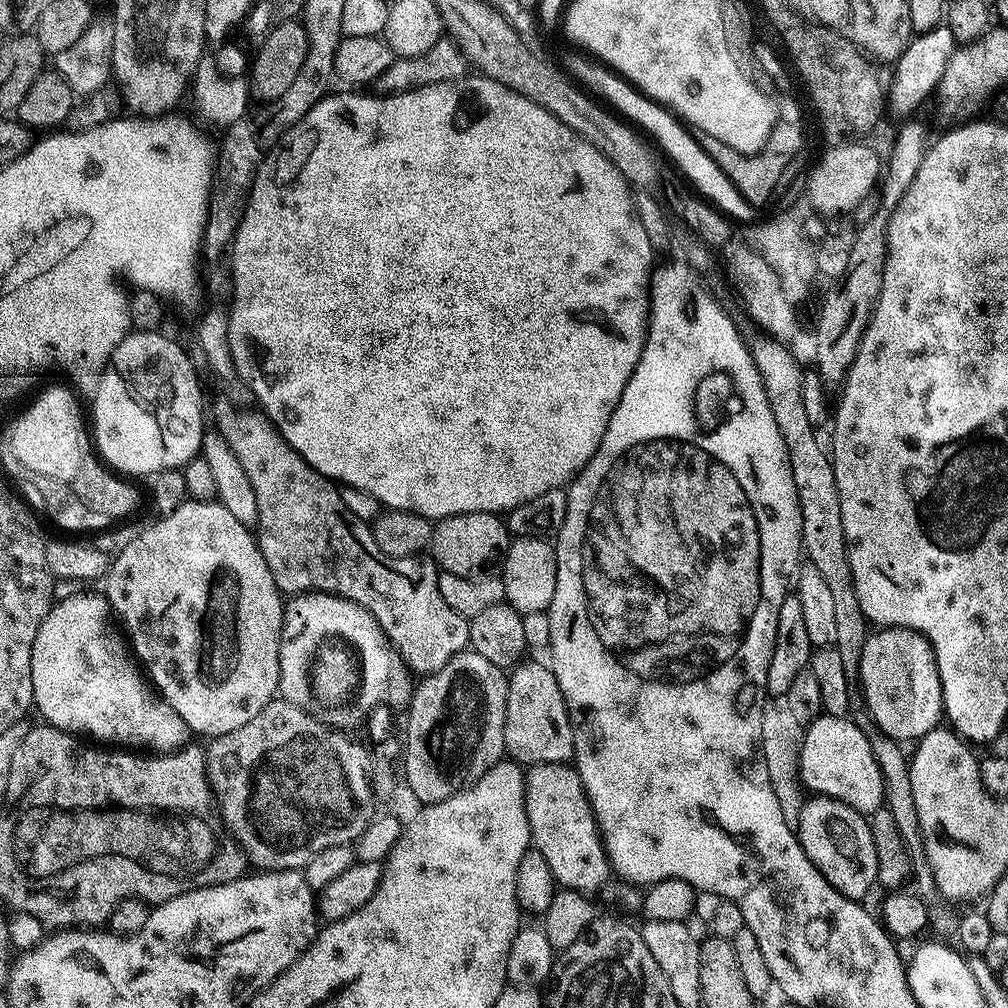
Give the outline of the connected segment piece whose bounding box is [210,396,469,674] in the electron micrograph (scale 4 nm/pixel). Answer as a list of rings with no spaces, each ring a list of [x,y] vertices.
[[[222,396],[210,412],[211,415],[212,412],[216,415],[215,431],[220,433],[226,446],[230,446],[242,470],[246,470],[250,486],[254,486],[254,498],[258,498],[258,543],[266,558],[266,566],[270,566],[270,574],[274,574],[274,582],[281,593],[330,592],[334,596],[345,596],[347,600],[353,600],[379,622],[380,629],[403,656],[404,663],[416,674],[437,672],[451,656],[465,651],[469,647],[469,621],[446,606],[442,590],[438,590],[440,572],[437,565],[428,558],[394,558],[378,550],[371,527],[357,518],[346,506],[346,502],[342,502],[340,488],[327,476],[311,468],[306,458],[302,458],[302,454],[298,454],[298,450],[286,442],[284,435],[264,412],[253,408]]]

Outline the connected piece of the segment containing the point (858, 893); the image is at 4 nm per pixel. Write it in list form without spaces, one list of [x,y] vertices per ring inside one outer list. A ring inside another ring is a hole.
[[[812,794],[807,798],[809,800],[801,806],[796,820],[794,816],[794,831],[806,858],[814,862],[834,890],[854,901],[863,901],[863,896],[876,884],[878,870],[871,823],[855,808],[835,800],[833,796]]]

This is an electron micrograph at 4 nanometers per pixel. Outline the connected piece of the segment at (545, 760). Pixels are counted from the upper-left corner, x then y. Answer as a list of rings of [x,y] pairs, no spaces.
[[[521,662],[508,676],[504,751],[521,766],[563,764],[573,759],[574,734],[568,718],[568,707],[551,667]]]

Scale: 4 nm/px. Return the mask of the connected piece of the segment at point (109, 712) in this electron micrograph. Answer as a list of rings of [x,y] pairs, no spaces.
[[[81,590],[53,603],[32,647],[32,702],[35,711],[40,711],[51,727],[71,732],[80,738],[93,736],[96,742],[109,740],[112,746],[173,754],[184,748],[190,739],[186,722],[182,722],[180,715],[150,687],[141,665],[130,651],[125,633],[114,623],[114,613],[107,595],[101,593],[99,596],[96,592]]]

